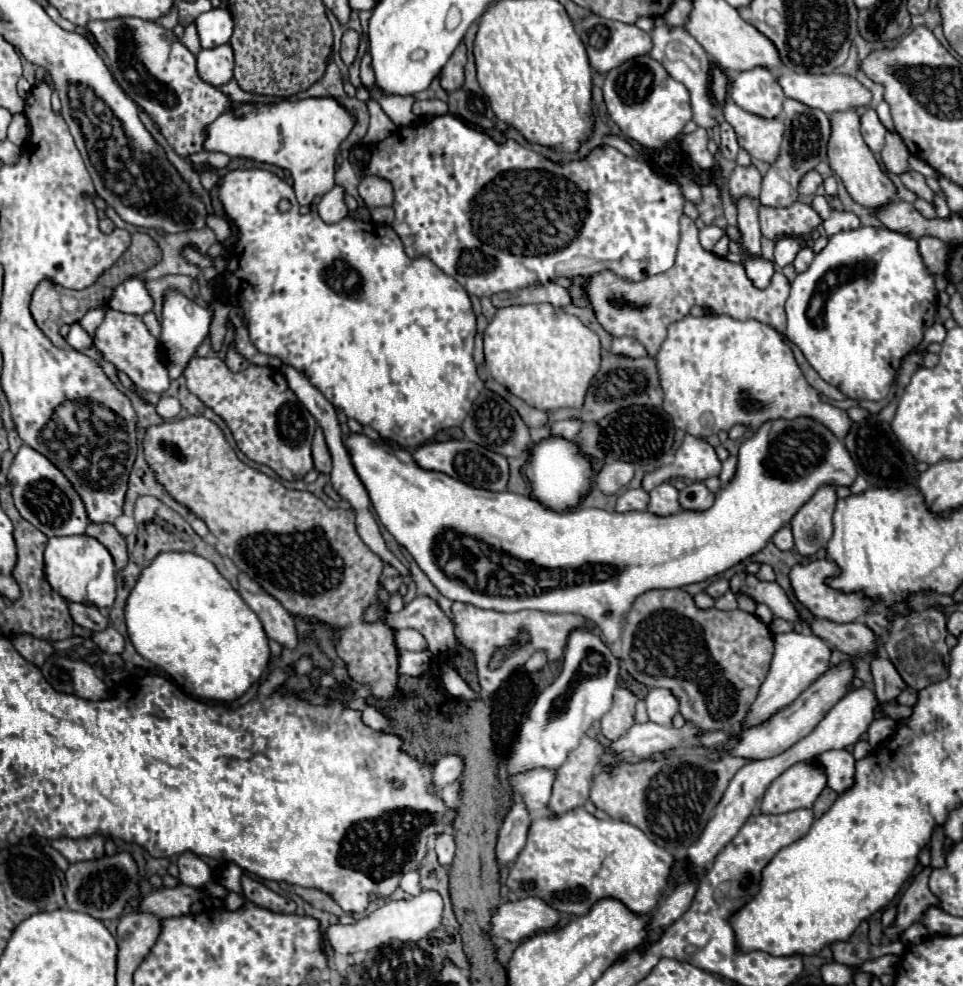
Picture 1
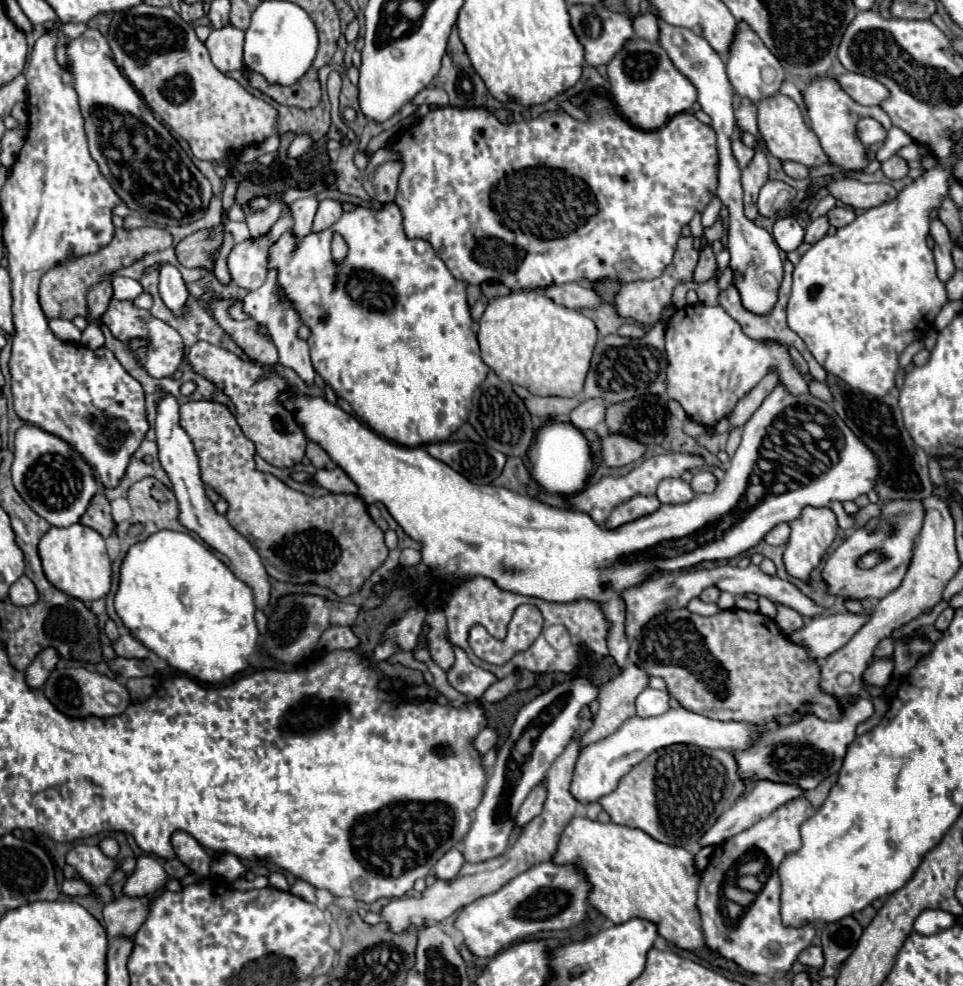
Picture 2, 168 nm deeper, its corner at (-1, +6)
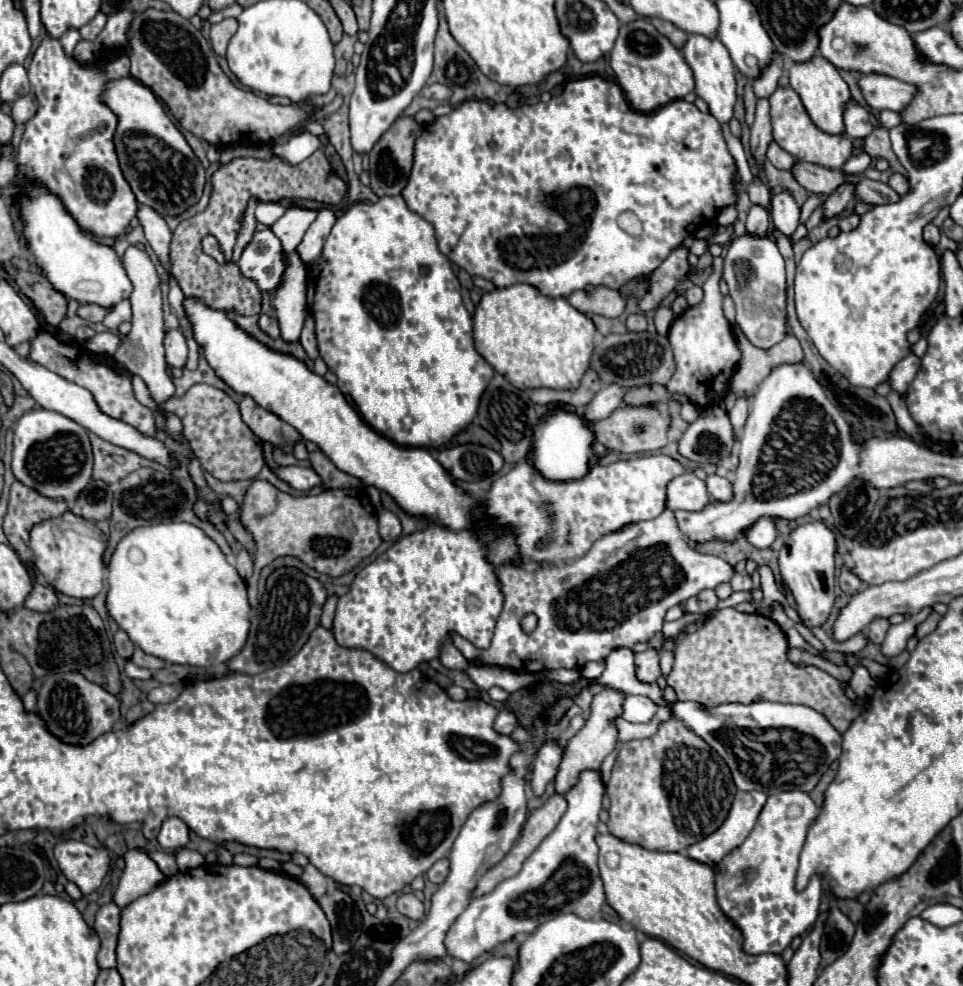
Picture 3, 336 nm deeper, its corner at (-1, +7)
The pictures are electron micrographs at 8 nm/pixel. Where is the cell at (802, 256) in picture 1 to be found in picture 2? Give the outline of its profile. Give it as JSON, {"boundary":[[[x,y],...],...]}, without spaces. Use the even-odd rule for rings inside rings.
{"boundary":[[[819,216],[817,220],[813,220],[807,228],[805,228],[805,242],[815,244],[817,240],[821,240],[827,234],[829,228],[829,218],[827,216]]]}

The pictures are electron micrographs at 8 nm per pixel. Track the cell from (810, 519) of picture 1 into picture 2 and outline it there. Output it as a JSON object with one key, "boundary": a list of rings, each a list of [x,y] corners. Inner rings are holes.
{"boundary":[[[807,506],[801,514],[801,518],[791,522],[791,536],[789,542],[785,546],[783,552],[783,562],[785,562],[785,570],[789,576],[803,580],[805,584],[809,584],[809,576],[811,572],[821,564],[823,556],[827,554],[829,546],[833,544],[837,534],[837,520],[835,514],[829,508],[811,508]]]}

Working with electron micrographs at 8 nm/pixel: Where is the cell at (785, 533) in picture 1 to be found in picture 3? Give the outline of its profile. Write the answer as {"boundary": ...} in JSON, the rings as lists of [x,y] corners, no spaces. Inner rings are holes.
{"boundary":[[[759,519],[751,529],[745,531],[745,539],[759,549],[771,547],[771,543],[775,541],[777,535],[779,535],[779,531],[777,531],[777,525],[773,519]]]}

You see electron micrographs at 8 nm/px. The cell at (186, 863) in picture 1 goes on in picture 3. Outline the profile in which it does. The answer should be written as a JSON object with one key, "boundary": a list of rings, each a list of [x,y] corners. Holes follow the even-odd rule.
{"boundary":[[[169,817],[169,819],[163,823],[157,841],[159,841],[159,845],[161,845],[163,849],[173,849],[173,851],[183,849],[183,847],[189,843],[189,827],[187,827],[181,819]]]}

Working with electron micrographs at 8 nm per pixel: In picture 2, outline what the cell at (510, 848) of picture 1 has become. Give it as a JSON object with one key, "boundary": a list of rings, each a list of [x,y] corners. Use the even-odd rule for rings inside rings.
{"boundary":[[[543,782],[543,784],[535,786],[535,788],[529,792],[527,800],[523,802],[523,806],[521,806],[521,810],[519,810],[519,816],[515,818],[515,824],[523,826],[523,824],[527,824],[529,820],[533,820],[535,816],[539,816],[539,812],[543,810],[545,796],[547,796],[547,788],[545,788],[545,782]]]}

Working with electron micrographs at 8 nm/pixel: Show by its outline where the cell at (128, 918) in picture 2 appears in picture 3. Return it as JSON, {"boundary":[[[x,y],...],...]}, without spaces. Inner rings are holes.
{"boundary":[[[111,901],[103,905],[97,911],[95,917],[95,931],[101,939],[101,951],[99,951],[99,967],[109,969],[115,967],[115,949],[117,949],[117,939],[119,939],[119,923],[121,923],[121,909]]]}

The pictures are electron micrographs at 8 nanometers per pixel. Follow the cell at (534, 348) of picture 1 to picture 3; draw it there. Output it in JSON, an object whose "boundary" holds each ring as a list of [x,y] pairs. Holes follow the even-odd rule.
{"boundary":[[[517,283],[481,297],[473,315],[477,353],[519,389],[577,389],[589,369],[595,325],[563,297],[547,297],[539,289]]]}

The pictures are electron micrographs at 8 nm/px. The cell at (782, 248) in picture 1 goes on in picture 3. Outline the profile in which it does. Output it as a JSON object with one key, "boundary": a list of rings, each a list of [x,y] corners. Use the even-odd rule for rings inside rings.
{"boundary":[[[777,193],[771,203],[773,203],[771,219],[775,229],[783,233],[787,239],[791,239],[791,235],[799,227],[799,213],[801,213],[795,199],[789,193]]]}

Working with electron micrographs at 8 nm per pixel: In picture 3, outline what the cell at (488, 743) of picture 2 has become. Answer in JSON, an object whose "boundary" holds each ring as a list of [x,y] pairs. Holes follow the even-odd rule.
{"boundary":[[[507,709],[499,711],[499,715],[497,715],[497,719],[495,719],[495,731],[497,731],[497,733],[509,735],[509,733],[515,729],[515,725],[517,725],[517,719],[515,719],[513,713],[509,713]]]}

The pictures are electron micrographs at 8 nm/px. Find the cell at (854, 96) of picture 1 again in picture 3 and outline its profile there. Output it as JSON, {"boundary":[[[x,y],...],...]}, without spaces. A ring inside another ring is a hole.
{"boundary":[[[863,75],[859,79],[859,89],[871,109],[891,109],[901,111],[913,97],[915,89],[909,83],[903,83],[899,79],[887,77],[887,75]]]}

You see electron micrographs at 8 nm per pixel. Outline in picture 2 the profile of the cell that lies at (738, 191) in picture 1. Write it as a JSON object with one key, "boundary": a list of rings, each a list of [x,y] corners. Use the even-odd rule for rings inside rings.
{"boundary":[[[737,138],[737,140],[733,140],[733,156],[737,158],[739,166],[741,166],[741,168],[745,168],[745,166],[751,162],[753,148],[747,148],[747,146],[741,142],[741,138]]]}

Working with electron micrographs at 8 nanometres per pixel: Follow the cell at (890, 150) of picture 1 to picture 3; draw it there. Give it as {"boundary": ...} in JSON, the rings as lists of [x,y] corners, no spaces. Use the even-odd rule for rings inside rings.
{"boundary":[[[893,173],[893,175],[889,177],[889,187],[895,189],[899,195],[903,195],[903,193],[909,191],[909,183],[907,183],[907,179],[905,179],[901,173]]]}

